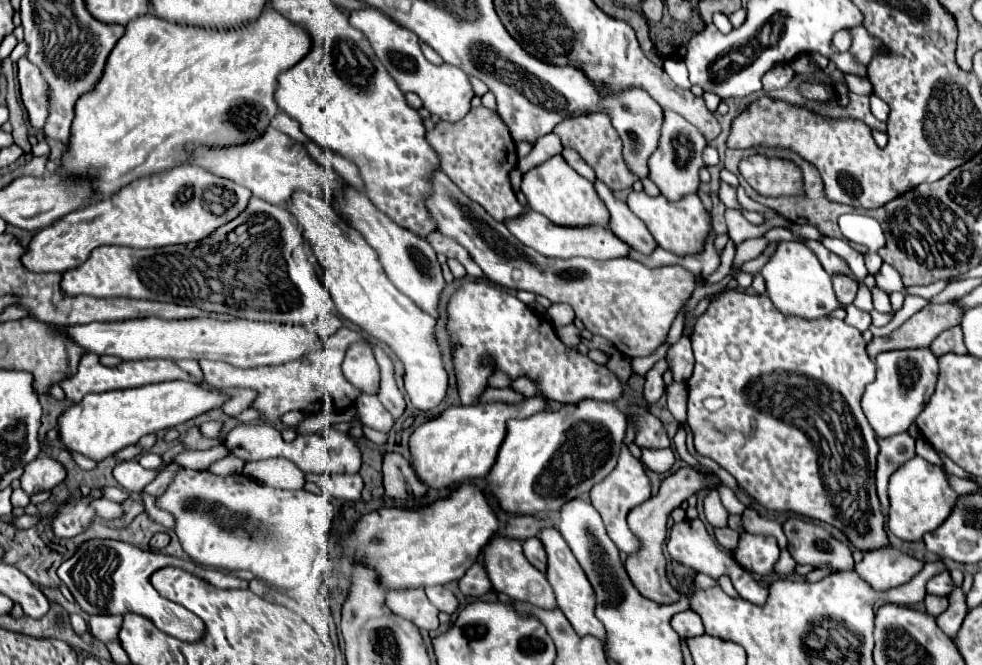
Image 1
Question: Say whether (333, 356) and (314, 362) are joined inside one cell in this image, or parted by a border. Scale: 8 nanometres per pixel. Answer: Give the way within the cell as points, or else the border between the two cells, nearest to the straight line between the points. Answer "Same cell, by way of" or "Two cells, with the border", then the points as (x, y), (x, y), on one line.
Same cell, by way of (323, 356)

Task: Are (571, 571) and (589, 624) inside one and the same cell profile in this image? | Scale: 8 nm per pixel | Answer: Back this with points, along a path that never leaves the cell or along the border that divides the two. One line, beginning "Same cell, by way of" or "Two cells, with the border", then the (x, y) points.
Same cell, by way of (571, 602)

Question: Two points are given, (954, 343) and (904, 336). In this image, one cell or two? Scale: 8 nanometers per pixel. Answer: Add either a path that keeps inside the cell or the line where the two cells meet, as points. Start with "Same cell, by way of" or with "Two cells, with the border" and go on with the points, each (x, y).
Two cells, with the border (930, 347), (931, 343), (938, 337), (938, 334), (944, 333), (947, 329), (952, 329), (953, 327), (960, 326)

